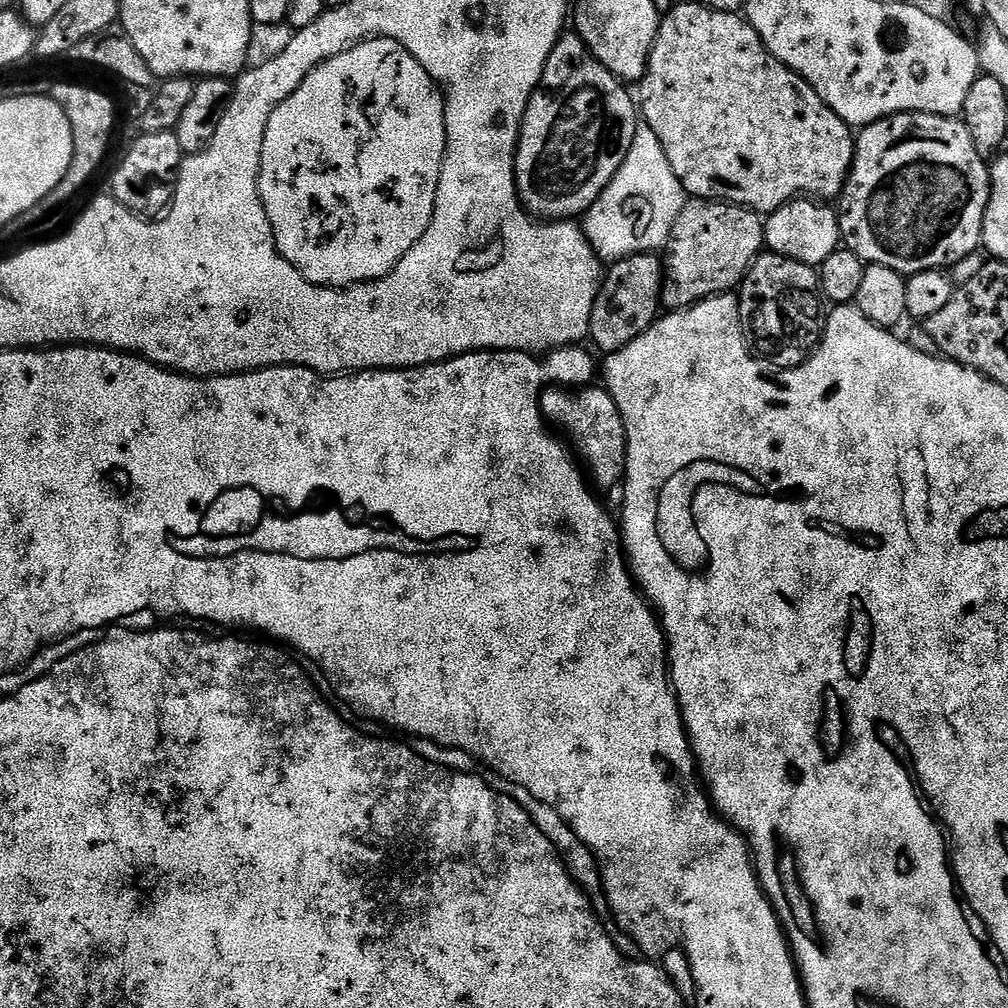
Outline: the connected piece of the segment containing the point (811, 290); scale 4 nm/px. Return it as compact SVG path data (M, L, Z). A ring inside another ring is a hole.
M765 251L757 256L738 289L740 323L757 357L776 362L787 352L801 348L811 353L824 335L825 313L820 313L822 293L817 269L811 264L794 262L785 256ZM756 347L756 348L755 348ZM757 352L757 353L756 353ZM765 356L765 357L764 357Z

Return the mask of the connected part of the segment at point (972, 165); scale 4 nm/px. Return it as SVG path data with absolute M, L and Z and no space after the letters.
M900 112L873 124L865 124L856 136L852 171L838 197L840 238L865 265L890 266L905 277L922 270L951 269L982 244L982 226L992 188L985 157L974 146L963 119Z

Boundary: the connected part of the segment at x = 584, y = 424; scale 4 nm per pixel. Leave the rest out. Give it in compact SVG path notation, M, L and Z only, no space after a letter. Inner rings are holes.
M558 386L545 387L540 394L540 412L547 421L562 422L570 430L576 442L572 444L579 459L586 464L591 478L602 488L616 487L621 483L627 464L628 441L620 411L607 389L598 387L572 396L567 389Z

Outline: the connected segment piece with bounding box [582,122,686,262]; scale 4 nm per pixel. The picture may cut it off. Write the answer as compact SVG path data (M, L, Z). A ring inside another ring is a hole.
M640 122L636 125L634 146L630 146L630 154L626 154L626 162L622 162L618 174L614 174L614 178L602 190L602 194L583 217L584 236L604 262L625 260L627 256L637 256L643 252L656 254L667 245L674 222L678 222L678 214L682 214L685 203L684 187L678 174L674 174L670 166L670 158L666 158L666 150L662 150L662 142L658 142L658 134L654 134L654 130L650 130L648 124Z

